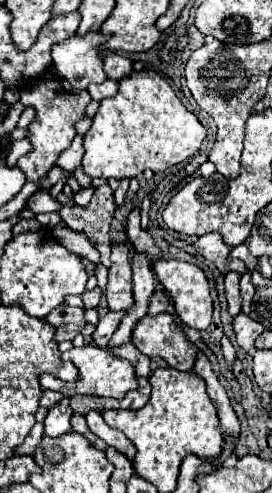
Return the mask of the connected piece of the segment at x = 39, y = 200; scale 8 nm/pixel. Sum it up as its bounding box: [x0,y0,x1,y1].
[28,190,62,214]

